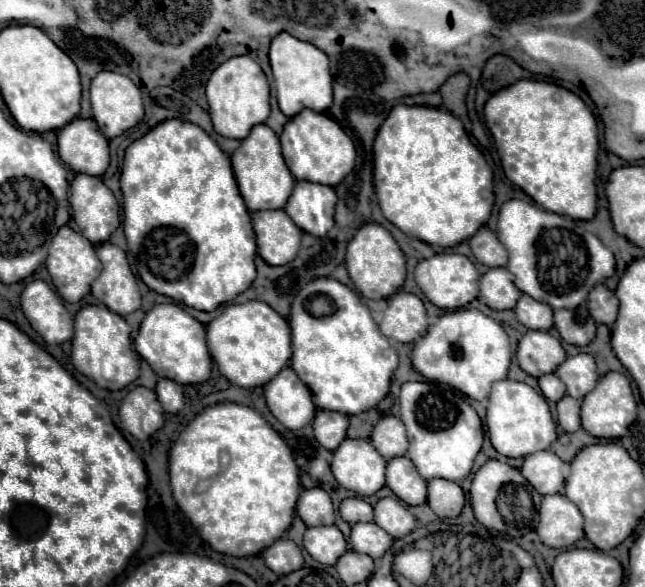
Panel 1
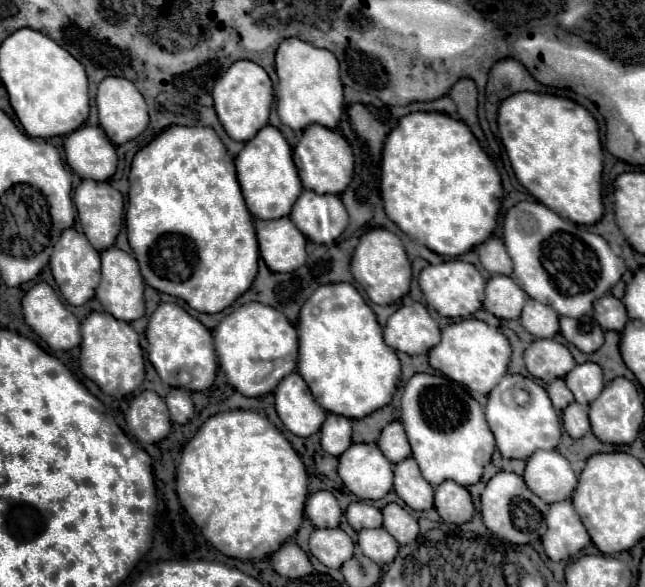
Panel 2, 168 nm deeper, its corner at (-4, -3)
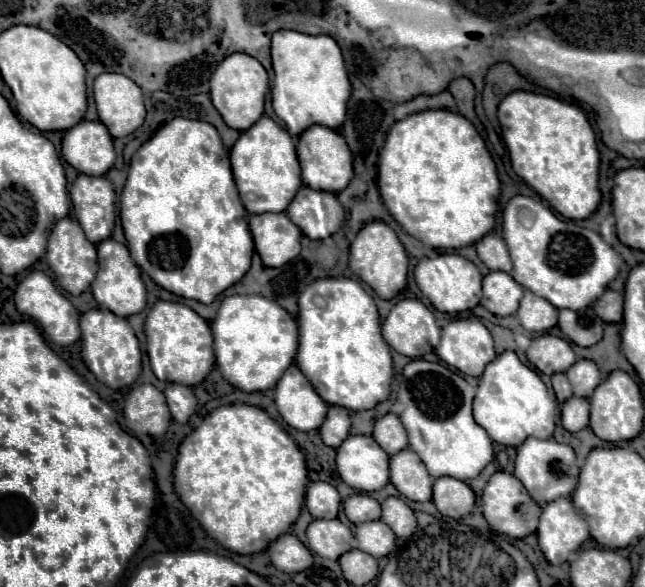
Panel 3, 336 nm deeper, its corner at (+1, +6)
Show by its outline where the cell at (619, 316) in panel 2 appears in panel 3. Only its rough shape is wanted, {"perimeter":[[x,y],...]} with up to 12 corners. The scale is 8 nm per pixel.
{"perimeter":[[606,289],[594,311],[606,323],[622,323],[624,295]]}

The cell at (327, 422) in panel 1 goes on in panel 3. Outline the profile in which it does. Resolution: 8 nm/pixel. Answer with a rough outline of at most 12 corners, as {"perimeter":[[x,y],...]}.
{"perimeter":[[332,405],[320,429],[322,441],[336,449],[348,437],[350,415]]}

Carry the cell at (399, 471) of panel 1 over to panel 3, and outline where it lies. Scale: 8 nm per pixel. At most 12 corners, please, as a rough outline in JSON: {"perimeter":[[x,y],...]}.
{"perimeter":[[412,449],[390,457],[390,483],[412,501],[432,499],[434,479]]}

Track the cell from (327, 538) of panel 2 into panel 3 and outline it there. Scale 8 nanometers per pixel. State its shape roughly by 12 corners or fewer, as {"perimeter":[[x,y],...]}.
{"perimeter":[[314,519],[308,547],[326,559],[352,549],[352,531],[338,519]]}

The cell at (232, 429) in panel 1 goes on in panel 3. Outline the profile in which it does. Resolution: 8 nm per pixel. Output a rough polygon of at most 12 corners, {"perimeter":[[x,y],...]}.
{"perimeter":[[218,407],[178,447],[174,489],[222,547],[264,551],[308,471],[260,407]]}

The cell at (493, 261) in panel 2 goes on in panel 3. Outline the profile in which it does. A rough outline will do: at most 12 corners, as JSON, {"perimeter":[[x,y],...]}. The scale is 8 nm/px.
{"perimeter":[[490,233],[476,243],[490,271],[512,271],[506,243]]}

